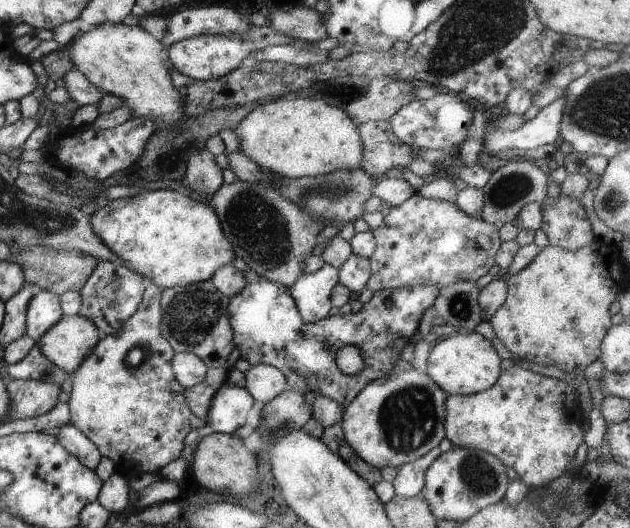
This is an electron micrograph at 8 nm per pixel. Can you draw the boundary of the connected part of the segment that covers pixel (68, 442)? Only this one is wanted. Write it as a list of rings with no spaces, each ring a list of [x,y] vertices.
[[[71,424],[59,427],[59,435],[57,438],[65,447],[67,452],[70,452],[88,469],[95,471],[102,455],[97,446],[93,444],[78,428]]]

